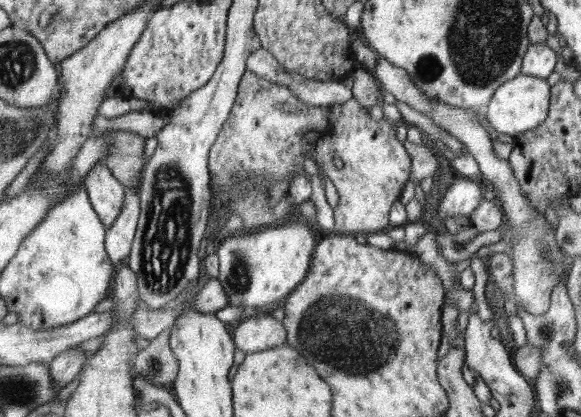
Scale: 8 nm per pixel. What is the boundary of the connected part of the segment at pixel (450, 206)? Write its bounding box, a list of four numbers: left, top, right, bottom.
[439,178,482,218]

